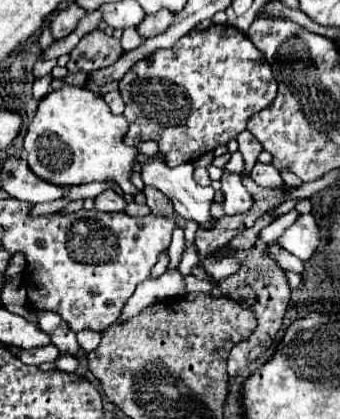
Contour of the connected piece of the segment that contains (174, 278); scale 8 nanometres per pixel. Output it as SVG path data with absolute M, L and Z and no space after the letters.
M166 270L158 278L146 278L146 282L136 286L136 292L122 308L118 322L124 322L126 318L140 314L142 308L154 302L160 302L164 298L174 298L174 296L184 296L184 294L186 294L186 282L178 270Z

